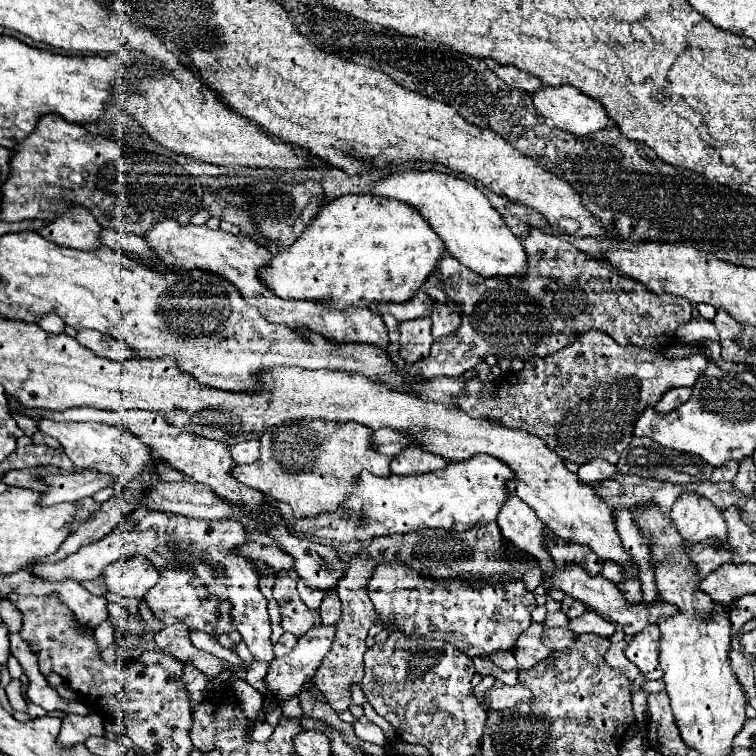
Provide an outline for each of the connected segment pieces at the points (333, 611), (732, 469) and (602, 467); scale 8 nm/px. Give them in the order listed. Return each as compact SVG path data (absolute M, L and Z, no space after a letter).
M328 592L324 602L322 602L322 608L318 610L320 612L320 620L322 624L336 624L338 618L340 618L340 598L336 592Z
M728 460L726 464L722 464L722 468L714 468L712 474L712 482L730 482L738 472L738 462L736 460Z
M594 458L588 464L580 466L580 470L578 470L578 482L586 484L586 486L594 486L594 484L600 484L604 480L612 480L618 474L620 472L616 470L614 464L608 464L606 460L600 460L600 458Z

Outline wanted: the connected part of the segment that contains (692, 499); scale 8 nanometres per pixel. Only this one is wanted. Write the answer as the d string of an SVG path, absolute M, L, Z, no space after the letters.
M682 496L682 500L674 504L670 520L686 542L698 544L714 538L716 546L726 546L726 522L722 512L708 500L700 500L700 496Z

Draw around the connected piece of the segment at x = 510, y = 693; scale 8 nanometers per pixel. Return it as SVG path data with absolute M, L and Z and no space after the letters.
M494 686L482 696L482 702L492 710L512 708L526 700L530 700L530 690L526 690L526 686Z

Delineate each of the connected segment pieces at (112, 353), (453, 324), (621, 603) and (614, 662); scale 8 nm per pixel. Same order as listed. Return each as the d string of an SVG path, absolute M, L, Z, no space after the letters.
M80 330L76 334L76 340L90 348L96 356L102 356L102 358L110 358L110 360L128 360L128 358L134 358L136 354L130 352L130 348L118 340L114 340L112 336L106 336L106 334L100 334L96 330Z
M434 304L432 312L432 336L434 340L440 340L442 336L450 336L460 328L460 314L454 310L452 304Z
M570 564L566 568L556 568L554 570L554 576L552 576L552 586L554 588L560 588L564 594L584 602L588 608L592 608L594 612L598 612L600 616L604 616L606 620L612 620L616 624L622 624L624 626L624 632L628 636L634 636L638 634L642 628L650 626L650 624L658 624L660 618L670 618L670 616L676 616L678 614L678 608L674 604L668 604L660 598L656 598L652 604L630 604L624 600L622 592L618 590L618 586L610 580L606 580L604 576L588 576L582 566L576 566L576 564Z
M624 642L622 644L612 644L610 648L608 648L608 652L604 654L604 660L606 660L606 664L610 666L610 668L614 668L616 672L620 672L622 676L626 676L630 682L634 682L638 676L640 676L640 672L634 668L634 664L630 664L630 660L626 660L626 656L624 656Z

